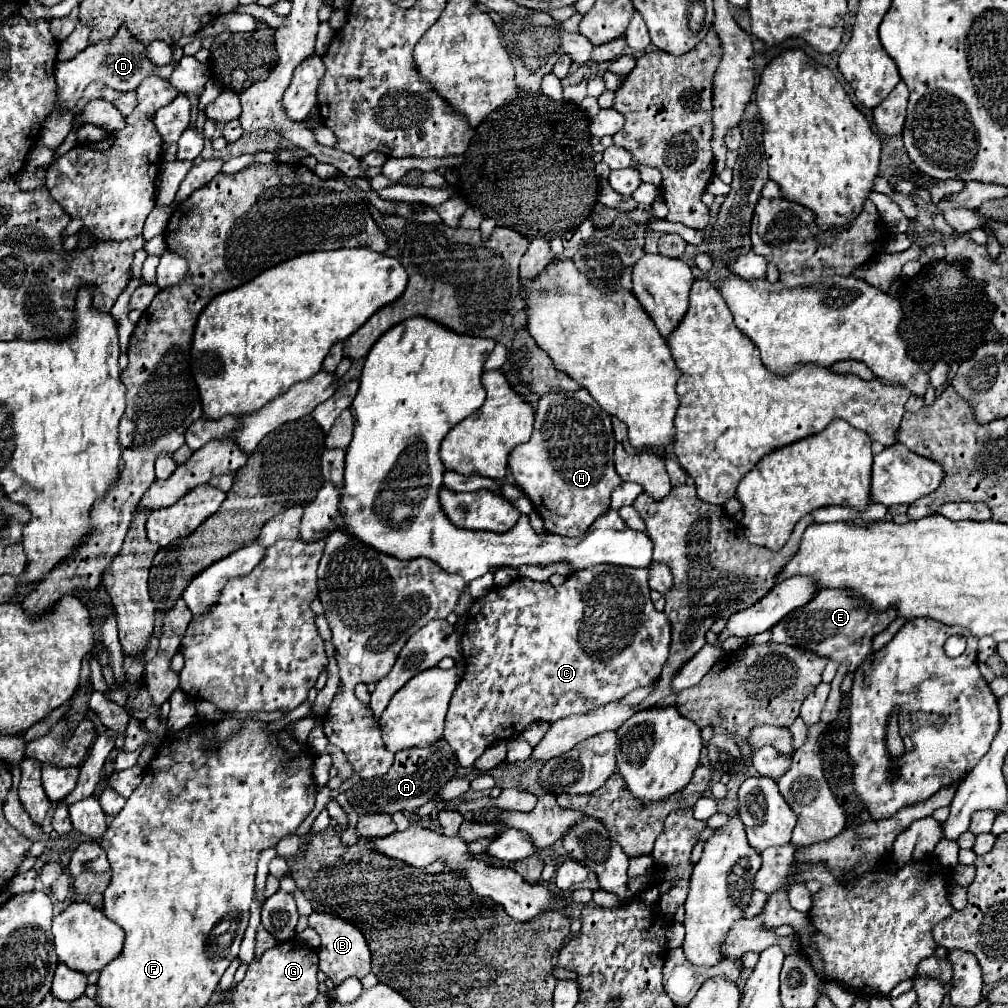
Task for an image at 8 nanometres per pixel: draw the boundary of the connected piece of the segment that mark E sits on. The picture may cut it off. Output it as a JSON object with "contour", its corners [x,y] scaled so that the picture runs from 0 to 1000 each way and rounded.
{"contour":[[[815,584],[804,594],[798,602],[782,608],[774,618],[764,624],[766,638],[778,638],[819,650],[831,658],[837,654],[843,656],[843,666],[847,666],[865,646],[865,634],[875,628],[889,614],[887,606],[879,608],[861,608],[841,586]]]}

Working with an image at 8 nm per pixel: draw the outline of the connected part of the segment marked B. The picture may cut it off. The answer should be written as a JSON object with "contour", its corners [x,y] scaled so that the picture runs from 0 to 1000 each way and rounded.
{"contour":[[[310,906],[308,908],[308,920],[317,928],[317,934],[319,934],[317,963],[321,963],[331,975],[337,975],[345,969],[359,971],[361,967],[367,965],[369,945],[367,945],[367,939],[365,939],[365,934],[363,934],[361,926],[351,916],[347,916],[347,914],[343,914],[335,908]]]}

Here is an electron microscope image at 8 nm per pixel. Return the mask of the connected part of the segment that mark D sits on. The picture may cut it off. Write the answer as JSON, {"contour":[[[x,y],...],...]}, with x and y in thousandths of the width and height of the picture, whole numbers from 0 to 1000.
{"contour":[[[119,27],[115,35],[107,39],[107,43],[87,43],[87,47],[81,49],[75,57],[56,66],[56,84],[58,84],[58,94],[62,98],[62,104],[71,106],[79,98],[85,84],[89,84],[91,80],[101,80],[115,90],[135,90],[137,82],[141,82],[145,76],[155,74],[161,78],[169,78],[171,66],[169,64],[157,66],[145,57],[145,51],[147,51],[147,45],[135,43],[135,39],[131,39],[131,35],[127,35],[123,27]]]}

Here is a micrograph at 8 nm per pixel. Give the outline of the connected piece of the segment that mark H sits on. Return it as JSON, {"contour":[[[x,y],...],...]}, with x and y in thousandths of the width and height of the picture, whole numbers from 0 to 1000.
{"contour":[[[581,386],[567,388],[567,392],[560,388],[548,388],[534,398],[528,434],[524,439],[512,441],[508,445],[508,451],[504,453],[504,465],[512,481],[528,495],[528,501],[538,513],[544,529],[552,529],[558,533],[573,533],[591,517],[593,511],[603,507],[605,489],[617,479],[615,471],[609,465],[609,441],[611,436],[607,432],[605,412],[595,406],[595,402]]]}

